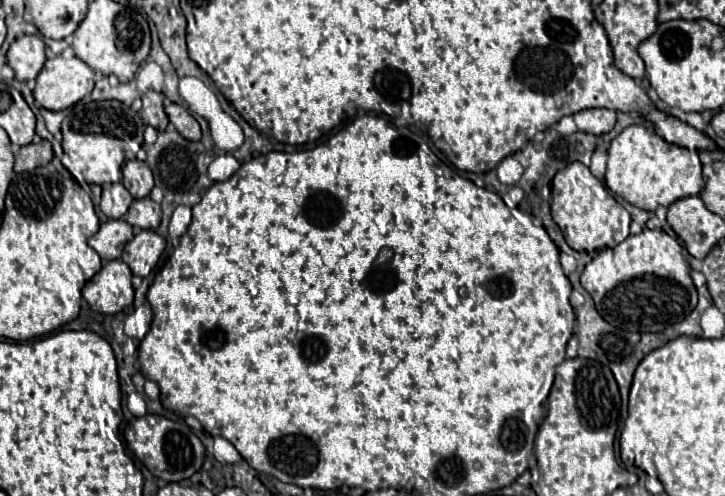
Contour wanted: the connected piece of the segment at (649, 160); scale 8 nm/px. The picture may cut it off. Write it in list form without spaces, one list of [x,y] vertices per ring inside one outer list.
[[[645,124],[627,126],[617,138],[611,140],[607,154],[607,188],[641,210],[653,212],[657,206],[669,206],[675,200],[700,194],[704,188],[698,152],[665,142]]]

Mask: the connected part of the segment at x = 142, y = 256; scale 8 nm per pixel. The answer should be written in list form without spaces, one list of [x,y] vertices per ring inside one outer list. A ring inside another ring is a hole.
[[[141,230],[131,242],[125,244],[121,260],[131,268],[135,276],[145,278],[157,264],[161,252],[165,250],[165,238],[155,230]]]

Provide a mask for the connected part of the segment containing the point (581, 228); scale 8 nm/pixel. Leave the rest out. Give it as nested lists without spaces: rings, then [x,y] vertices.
[[[573,162],[555,174],[551,186],[551,216],[561,228],[567,244],[577,252],[593,254],[603,248],[615,248],[629,236],[629,212],[581,162]]]

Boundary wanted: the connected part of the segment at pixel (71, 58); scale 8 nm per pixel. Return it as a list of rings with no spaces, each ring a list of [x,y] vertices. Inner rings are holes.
[[[43,36],[43,40],[46,44],[47,62],[45,62],[43,70],[37,76],[37,86],[33,90],[33,96],[35,96],[35,102],[39,106],[47,108],[47,110],[65,110],[65,108],[77,104],[87,94],[91,94],[95,72],[83,60],[77,58],[71,45],[65,41],[65,38],[53,40],[53,38],[45,38]]]

